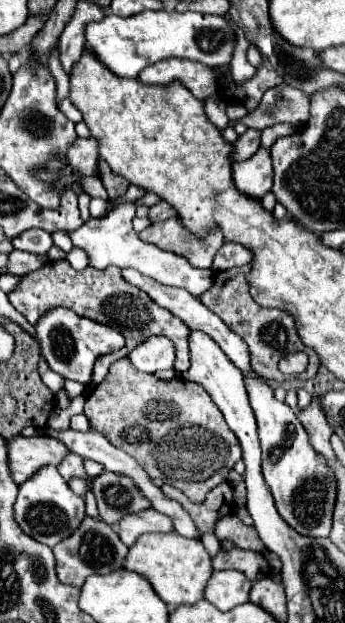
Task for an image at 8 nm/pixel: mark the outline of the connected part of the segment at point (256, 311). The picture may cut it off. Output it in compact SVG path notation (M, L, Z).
M242 265L242 267L234 267L228 271L220 271L214 277L214 285L210 291L206 291L200 299L206 307L210 307L210 311L214 311L232 331L236 331L250 347L250 357L252 357L252 369L262 375L264 379L270 381L288 381L288 377L284 373L278 371L278 361L282 355L290 353L290 351L304 351L310 357L310 363L306 367L304 373L300 373L300 379L310 379L316 375L318 367L320 367L320 359L314 353L314 349L306 347L302 343L302 339L296 333L292 315L286 315L286 311L282 309L266 309L260 307L252 297L250 297L250 285L248 285L248 277L250 275L250 265Z

